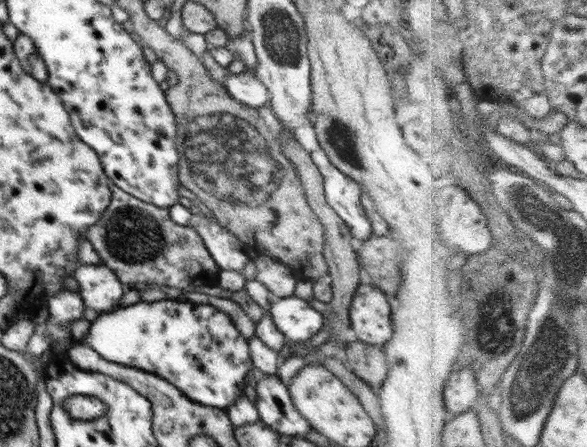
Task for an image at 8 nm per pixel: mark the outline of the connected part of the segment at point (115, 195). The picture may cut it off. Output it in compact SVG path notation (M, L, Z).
M110 187L111 202L98 221L90 226L85 233L85 239L93 245L94 251L100 257L104 266L108 266L116 277L124 284L129 283L156 283L168 287L178 287L185 293L183 298L195 297L196 287L214 287L217 285L218 274L221 269L212 259L206 249L202 237L189 225L179 225L170 220L169 208L161 208L146 203L118 187Z

